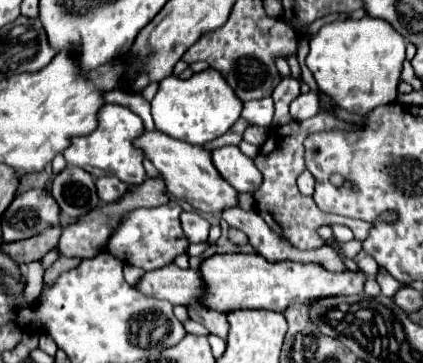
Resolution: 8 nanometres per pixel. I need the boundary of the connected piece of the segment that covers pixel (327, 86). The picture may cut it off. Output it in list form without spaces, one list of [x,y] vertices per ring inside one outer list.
[[[362,17],[358,21],[334,21],[324,25],[310,39],[310,53],[306,57],[306,67],[312,71],[318,89],[330,95],[336,105],[356,115],[366,115],[368,111],[392,103],[398,95],[400,71],[406,41],[382,19]]]

